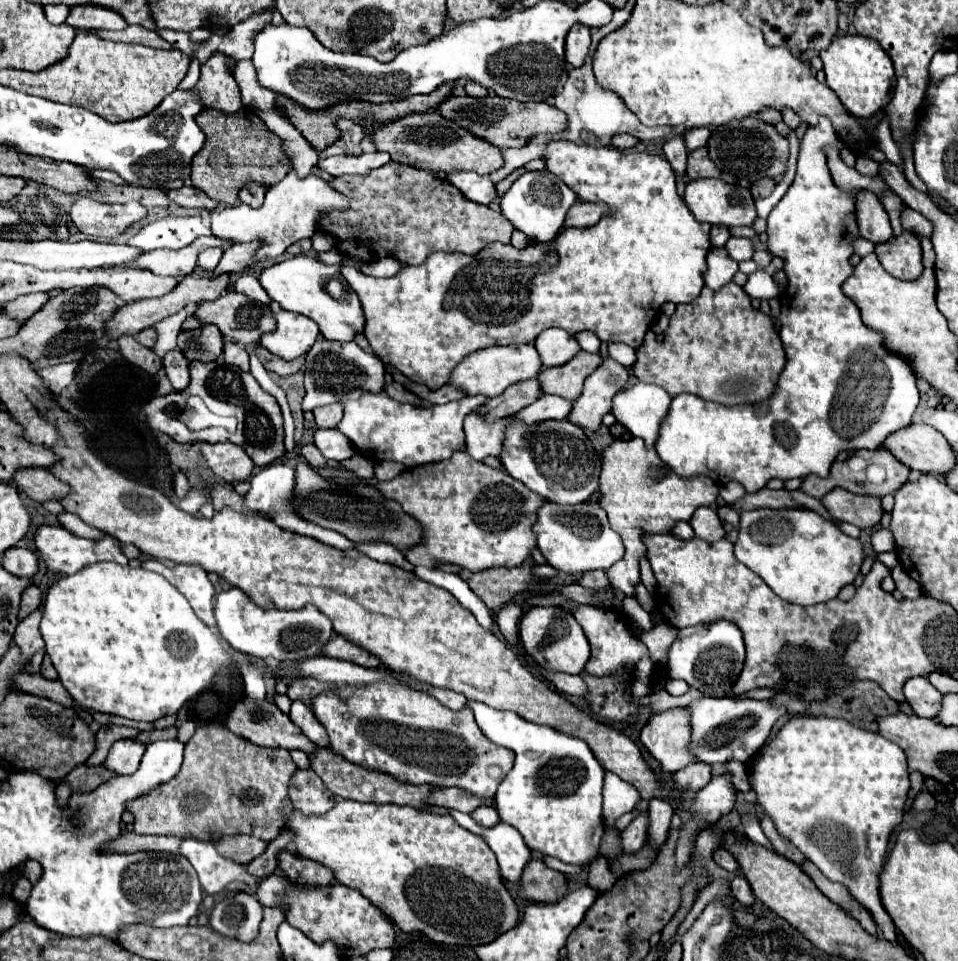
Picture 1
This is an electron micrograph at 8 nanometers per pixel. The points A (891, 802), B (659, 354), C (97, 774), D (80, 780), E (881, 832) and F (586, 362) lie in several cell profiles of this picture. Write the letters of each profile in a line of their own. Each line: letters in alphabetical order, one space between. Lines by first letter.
A E
B
C D
F

